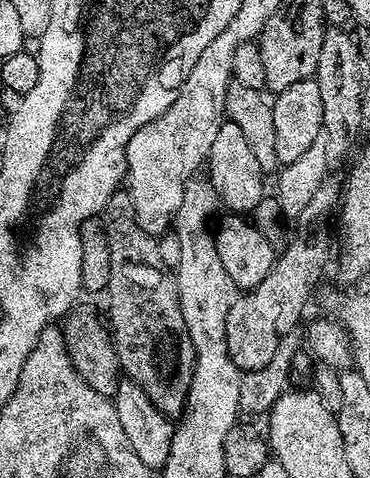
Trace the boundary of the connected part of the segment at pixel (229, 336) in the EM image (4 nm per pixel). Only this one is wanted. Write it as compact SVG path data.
M325 180L314 192L314 200L306 204L306 208L298 219L300 227L294 230L295 237L289 241L283 250L279 251L276 263L272 265L272 271L252 290L245 290L233 301L230 312L226 316L226 348L228 355L232 358L232 363L236 365L237 370L241 372L251 372L261 370L274 360L276 354L281 353L284 337L295 328L300 322L300 317L304 314L304 305L308 302L308 297L312 294L312 289L320 282L320 277L324 274L324 269L328 266L328 253L332 250L332 242L328 238L320 238L324 234L324 217L328 213L337 209L338 203L342 198L342 190L339 185L336 186L332 180Z

